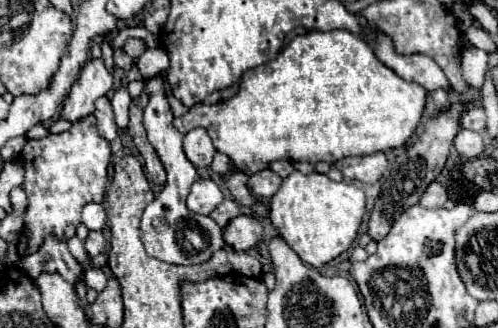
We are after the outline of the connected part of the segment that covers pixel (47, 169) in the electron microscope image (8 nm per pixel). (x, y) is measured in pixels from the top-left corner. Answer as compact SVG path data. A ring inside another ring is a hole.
M87 115L71 125L69 131L49 135L45 139L31 139L23 149L25 181L23 189L29 197L25 213L25 233L29 237L27 253L35 251L45 235L55 235L67 241L75 235L83 205L101 203L105 199L107 165L111 161L111 143L101 139L93 115Z

